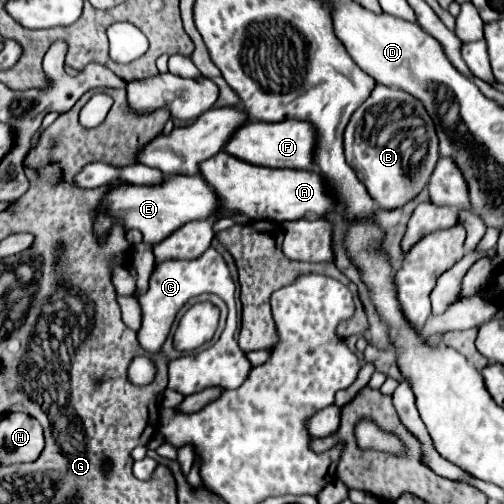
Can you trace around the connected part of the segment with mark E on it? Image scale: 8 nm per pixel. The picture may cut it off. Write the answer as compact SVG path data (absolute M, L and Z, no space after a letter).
M172 176L158 186L134 186L134 184L118 186L104 198L104 208L106 214L102 214L96 220L96 232L100 238L104 238L104 234L112 226L110 216L116 216L124 222L126 228L140 230L144 243L156 246L160 244L160 240L166 240L172 232L176 232L184 224L194 220L206 220L208 216L218 214L220 198L214 192L214 188L200 176Z

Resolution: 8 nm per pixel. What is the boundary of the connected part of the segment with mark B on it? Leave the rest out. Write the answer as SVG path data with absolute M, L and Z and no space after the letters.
M378 84L344 130L344 152L358 180L368 184L368 194L382 208L398 208L428 184L438 160L438 136L420 100L400 88Z

